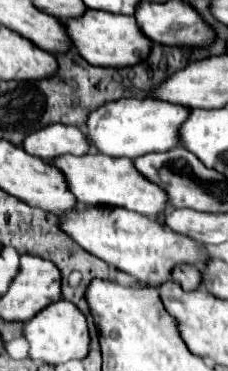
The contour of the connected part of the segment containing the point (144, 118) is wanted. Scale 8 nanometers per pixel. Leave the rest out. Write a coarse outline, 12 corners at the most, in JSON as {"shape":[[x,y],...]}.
{"shape":[[122,98],[90,112],[100,154],[172,150],[186,106]]}

